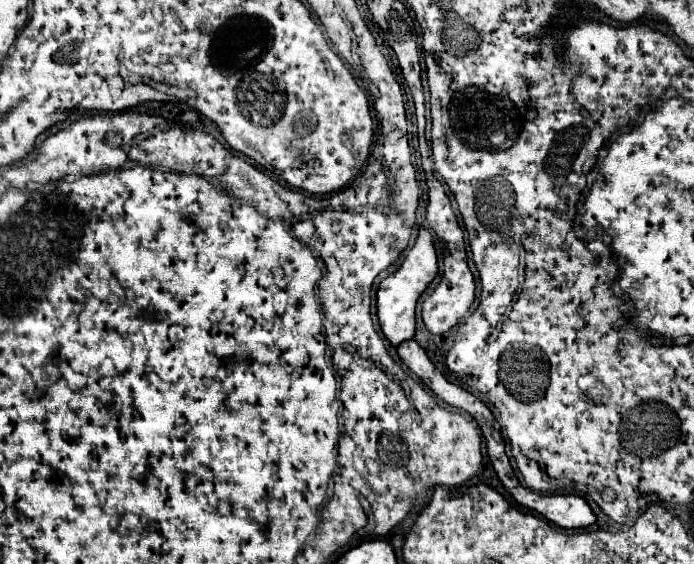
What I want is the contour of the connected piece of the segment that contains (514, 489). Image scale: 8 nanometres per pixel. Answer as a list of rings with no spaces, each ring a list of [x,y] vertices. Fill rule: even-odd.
[[[501,478],[505,490],[521,504],[543,514],[549,522],[559,528],[587,528],[595,524],[595,514],[585,498],[581,496],[545,496],[537,494],[519,484],[517,478]]]

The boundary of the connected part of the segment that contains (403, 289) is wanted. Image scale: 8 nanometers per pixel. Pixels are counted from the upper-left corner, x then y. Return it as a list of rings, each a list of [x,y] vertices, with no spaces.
[[[421,228],[419,236],[415,240],[415,246],[407,252],[403,264],[399,266],[399,270],[391,276],[387,276],[377,290],[377,316],[379,316],[379,324],[381,330],[385,334],[385,338],[393,344],[399,346],[405,340],[411,340],[415,336],[415,304],[417,298],[425,292],[425,288],[429,286],[429,282],[437,276],[437,254],[435,254],[435,246],[431,240],[429,230]]]

